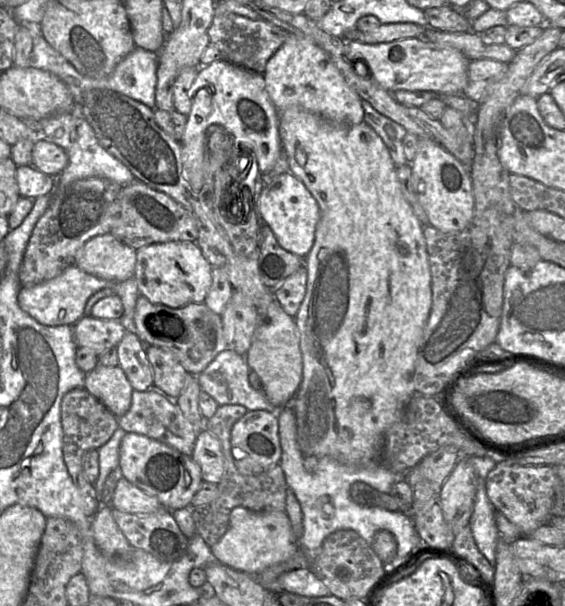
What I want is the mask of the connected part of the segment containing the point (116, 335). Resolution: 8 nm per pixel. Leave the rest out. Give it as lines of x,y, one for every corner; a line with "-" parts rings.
84,316
73,325
73,338
78,348
89,348
96,355
118,346
128,331
121,320

